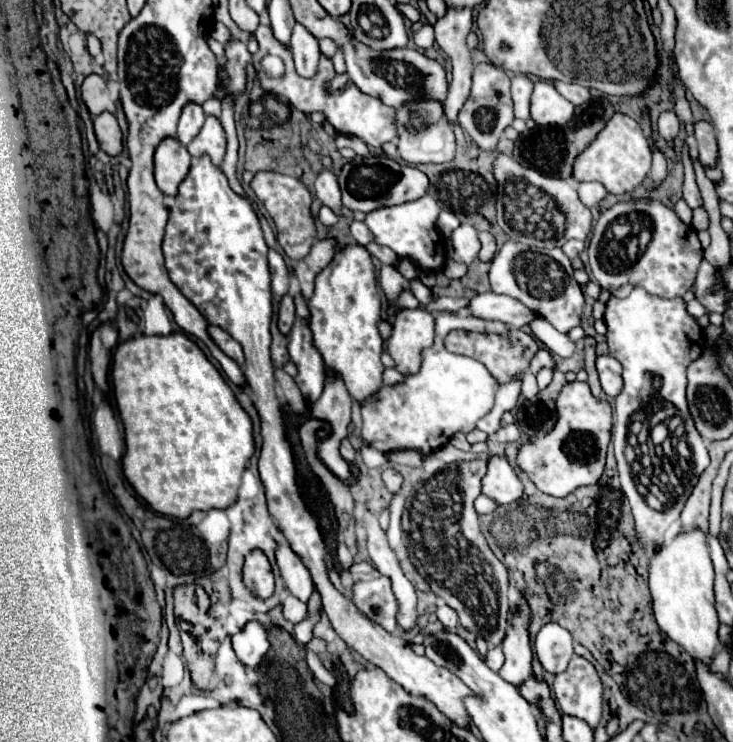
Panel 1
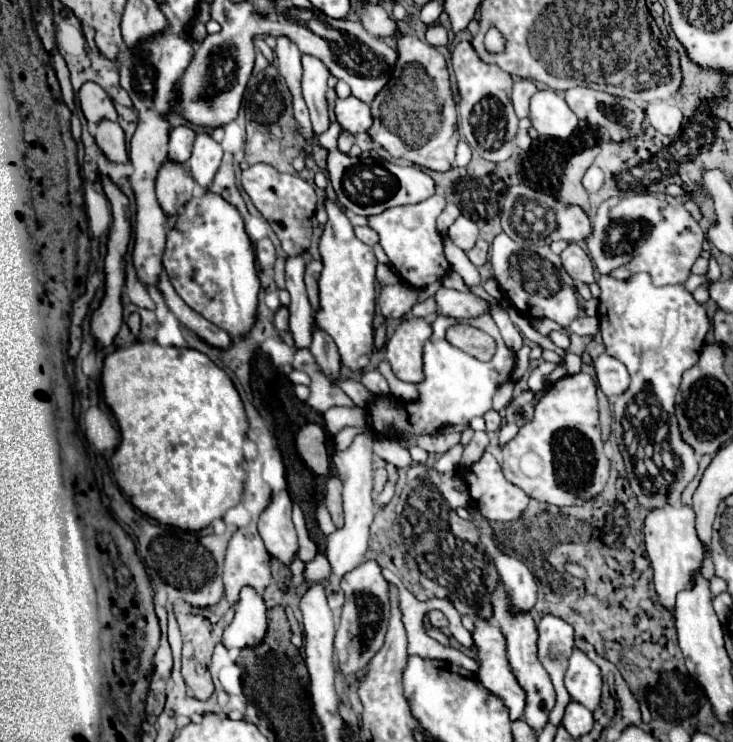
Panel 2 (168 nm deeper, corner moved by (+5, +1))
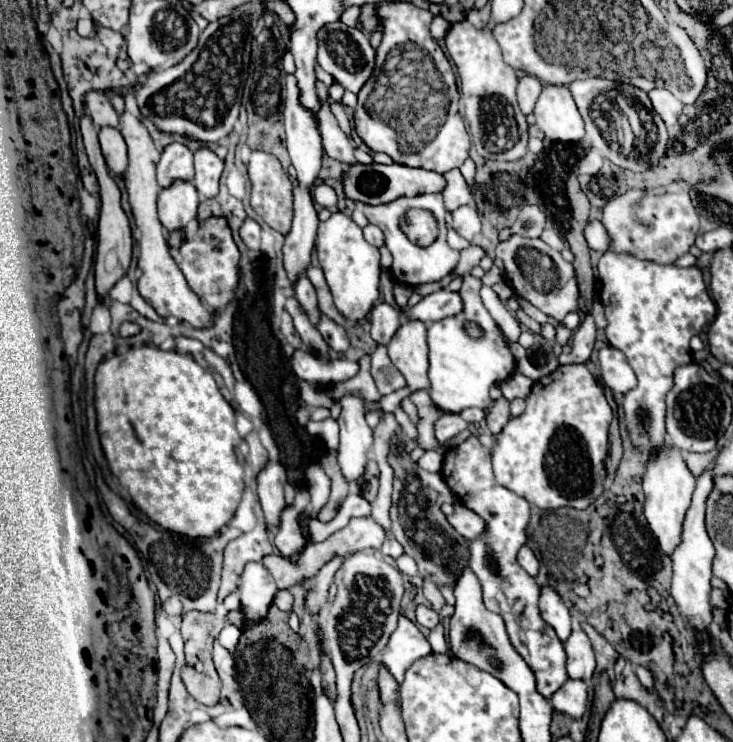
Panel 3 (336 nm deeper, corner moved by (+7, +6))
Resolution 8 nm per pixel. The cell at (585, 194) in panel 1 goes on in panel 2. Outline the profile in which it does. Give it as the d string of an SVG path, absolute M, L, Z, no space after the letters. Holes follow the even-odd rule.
M590 166L586 176L584 176L584 180L582 180L582 184L584 184L584 188L588 192L598 192L602 182L604 182L604 172L598 166Z

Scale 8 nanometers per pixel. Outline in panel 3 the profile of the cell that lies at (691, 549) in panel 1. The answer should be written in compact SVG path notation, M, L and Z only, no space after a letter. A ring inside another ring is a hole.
M660 449L646 465L646 473L644 473L644 495L646 495L644 515L646 515L646 521L648 521L654 537L658 539L662 553L668 557L672 557L674 549L680 545L682 523L684 523L686 511L690 507L690 501L692 501L694 485L696 485L696 479L692 477L692 473L684 465L682 457L674 449Z

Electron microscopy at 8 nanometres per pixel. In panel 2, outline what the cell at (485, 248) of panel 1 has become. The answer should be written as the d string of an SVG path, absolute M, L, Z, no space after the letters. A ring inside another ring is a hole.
M478 240L476 242L476 246L472 248L472 250L468 250L466 252L468 254L468 258L470 258L470 262L474 264L474 266L484 266L486 264L486 256L488 256L488 244L484 242L484 240Z

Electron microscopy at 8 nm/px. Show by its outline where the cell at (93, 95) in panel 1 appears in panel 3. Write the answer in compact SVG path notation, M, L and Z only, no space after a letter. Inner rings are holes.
M88 91L88 93L84 95L84 103L86 103L86 111L88 111L88 115L92 117L92 123L94 123L96 127L104 127L104 125L116 127L116 125L120 123L118 113L114 111L110 99L108 99L104 93Z

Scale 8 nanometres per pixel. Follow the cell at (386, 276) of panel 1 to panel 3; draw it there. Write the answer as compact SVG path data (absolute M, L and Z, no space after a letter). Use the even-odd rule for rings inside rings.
M386 301L378 303L372 309L372 319L370 321L372 321L372 331L370 331L372 339L376 343L384 343L384 345L388 345L388 341L392 339L392 335L400 327L400 315Z

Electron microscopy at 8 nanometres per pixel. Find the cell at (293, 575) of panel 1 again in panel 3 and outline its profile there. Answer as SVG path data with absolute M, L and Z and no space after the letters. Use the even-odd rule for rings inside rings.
M268 463L264 471L258 475L258 497L264 509L268 527L280 525L280 513L286 507L284 483L286 483L286 469L282 465Z

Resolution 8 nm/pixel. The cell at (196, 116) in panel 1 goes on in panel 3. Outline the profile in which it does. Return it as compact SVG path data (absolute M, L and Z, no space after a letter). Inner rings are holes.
M170 143L164 147L160 163L156 167L158 173L158 185L166 187L170 181L194 179L194 167L192 167L192 151L182 143Z

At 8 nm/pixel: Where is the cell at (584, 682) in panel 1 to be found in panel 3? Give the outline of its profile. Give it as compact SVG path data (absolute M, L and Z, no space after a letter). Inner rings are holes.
M582 629L572 631L572 635L564 643L564 649L566 649L568 677L590 683L596 669L596 661L594 661L594 653L592 653L586 633Z

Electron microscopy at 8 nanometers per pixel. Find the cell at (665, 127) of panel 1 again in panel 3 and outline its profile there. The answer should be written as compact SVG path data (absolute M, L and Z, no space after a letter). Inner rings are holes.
M652 89L648 93L650 101L652 101L652 107L654 111L660 115L660 119L666 123L666 127L672 127L680 113L682 113L682 103L666 89Z

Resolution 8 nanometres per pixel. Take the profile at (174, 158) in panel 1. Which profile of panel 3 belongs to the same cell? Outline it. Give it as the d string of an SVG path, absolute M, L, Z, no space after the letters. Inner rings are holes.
M174 181L170 187L160 189L158 217L160 223L172 231L182 229L198 215L198 191L190 181Z

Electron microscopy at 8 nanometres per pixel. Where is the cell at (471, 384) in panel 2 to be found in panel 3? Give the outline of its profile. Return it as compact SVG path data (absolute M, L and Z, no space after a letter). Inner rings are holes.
M464 275L466 285L466 311L434 321L428 327L428 357L430 357L430 397L434 405L446 413L462 413L468 407L480 407L488 411L492 407L492 399L488 395L490 387L508 379L514 373L514 357L510 353L508 343L502 337L502 331L490 317L484 307L478 291L482 287L480 279L472 275ZM464 321L476 321L484 329L484 337L472 339L464 331Z

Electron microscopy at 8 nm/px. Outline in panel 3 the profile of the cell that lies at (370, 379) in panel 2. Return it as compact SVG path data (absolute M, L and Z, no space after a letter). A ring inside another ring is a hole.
M304 349L294 351L290 365L292 365L292 371L296 373L298 379L304 379L316 387L324 387L326 383L352 379L360 371L358 363L354 363L354 361L332 359L328 363L324 363L316 355L312 355L310 351L304 351Z

